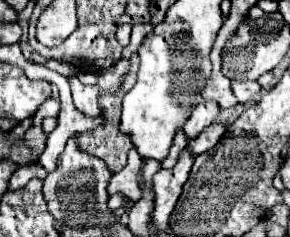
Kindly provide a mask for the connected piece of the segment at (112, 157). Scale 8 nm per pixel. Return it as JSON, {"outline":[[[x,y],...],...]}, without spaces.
{"outline":[[[99,102],[99,104],[101,104],[101,116],[107,116],[103,118],[105,122],[91,132],[79,134],[77,146],[79,150],[101,158],[111,170],[111,174],[115,174],[127,164],[131,140],[119,134],[119,120],[117,120],[119,104],[113,104],[113,102]]]}

